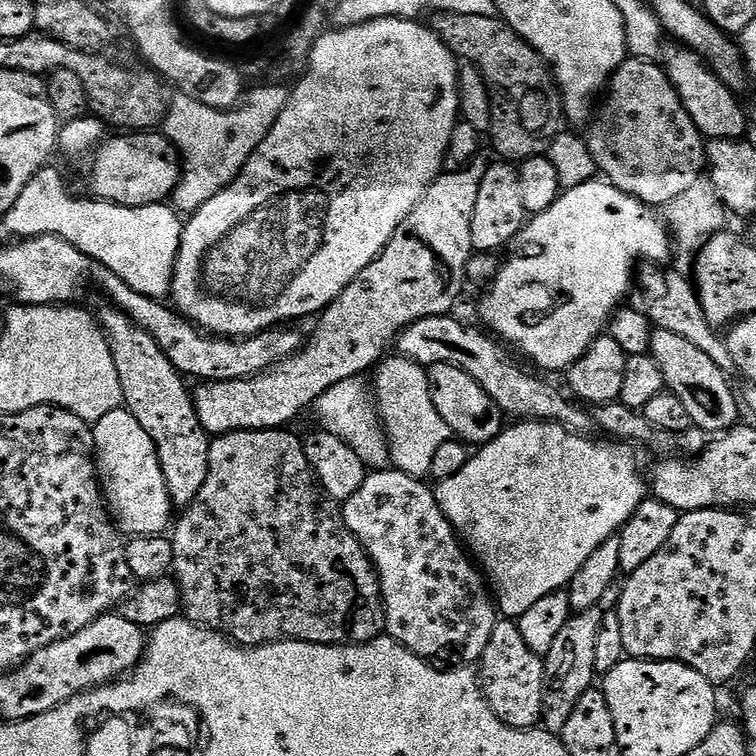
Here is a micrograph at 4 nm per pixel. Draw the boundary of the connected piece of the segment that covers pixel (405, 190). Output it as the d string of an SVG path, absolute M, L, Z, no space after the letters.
M383 16L377 20L371 20L365 24L355 24L349 28L333 27L317 38L316 44L312 47L312 53L308 59L308 67L305 68L303 76L300 77L295 87L291 89L288 105L284 107L282 114L278 114L278 122L274 122L270 134L266 134L266 138L256 147L254 154L246 162L244 169L240 171L240 175L237 176L235 180L231 180L218 194L214 194L214 196L207 200L198 211L191 213L191 215L187 217L186 223L184 224L184 233L181 238L181 249L178 250L176 272L173 274L172 293L170 295L171 303L181 316L191 320L197 328L213 336L226 336L229 338L253 336L259 332L266 332L269 328L284 326L289 322L296 322L292 320L300 320L303 316L313 315L312 317L315 317L317 314L323 312L329 304L332 304L334 298L338 298L338 294L342 294L342 290L346 290L346 286L350 286L350 282L354 282L354 278L358 278L358 274L362 274L362 270L366 270L366 266L370 266L370 262L376 260L376 257L380 255L380 251L390 242L390 238L394 238L398 226L408 217L410 210L414 210L414 206L418 206L418 202L426 194L426 190L432 185L432 181L435 180L437 176L441 175L444 167L446 146L450 142L450 134L454 130L456 123L458 123L458 117L460 116L460 74L458 71L458 57L445 46L439 34L432 31L427 23L420 23L424 22L416 18Z

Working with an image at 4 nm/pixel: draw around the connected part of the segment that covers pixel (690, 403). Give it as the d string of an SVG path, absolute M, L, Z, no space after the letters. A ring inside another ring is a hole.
M656 328L650 341L650 354L662 370L664 387L667 391L678 394L678 399L686 405L693 425L704 432L723 434L730 428L737 427L736 420L742 413L742 404L732 393L732 384L729 373L719 369L714 364L714 359L698 350L691 342L672 334L668 330Z

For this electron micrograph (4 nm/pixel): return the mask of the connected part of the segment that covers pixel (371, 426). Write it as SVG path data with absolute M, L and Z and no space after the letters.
M357 378L338 382L338 386L330 386L326 394L316 399L314 413L320 419L319 427L325 432L334 434L362 458L365 469L384 470L389 467L390 453L388 451L388 438L384 435L384 429L380 423L374 403L373 393L364 385L363 379Z

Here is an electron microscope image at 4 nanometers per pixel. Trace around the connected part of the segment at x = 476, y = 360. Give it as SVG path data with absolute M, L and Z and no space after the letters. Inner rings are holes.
M452 314L427 316L405 328L398 337L399 355L405 360L413 360L415 364L453 364L466 370L466 374L470 374L470 378L474 378L474 382L478 382L478 386L490 394L505 417L516 416L512 418L520 422L547 420L550 424L562 425L569 432L581 434L593 431L592 413L583 403L563 391L560 393L554 385L536 376L527 376L514 361L508 360L503 352L505 349L483 327L471 328L454 317Z

